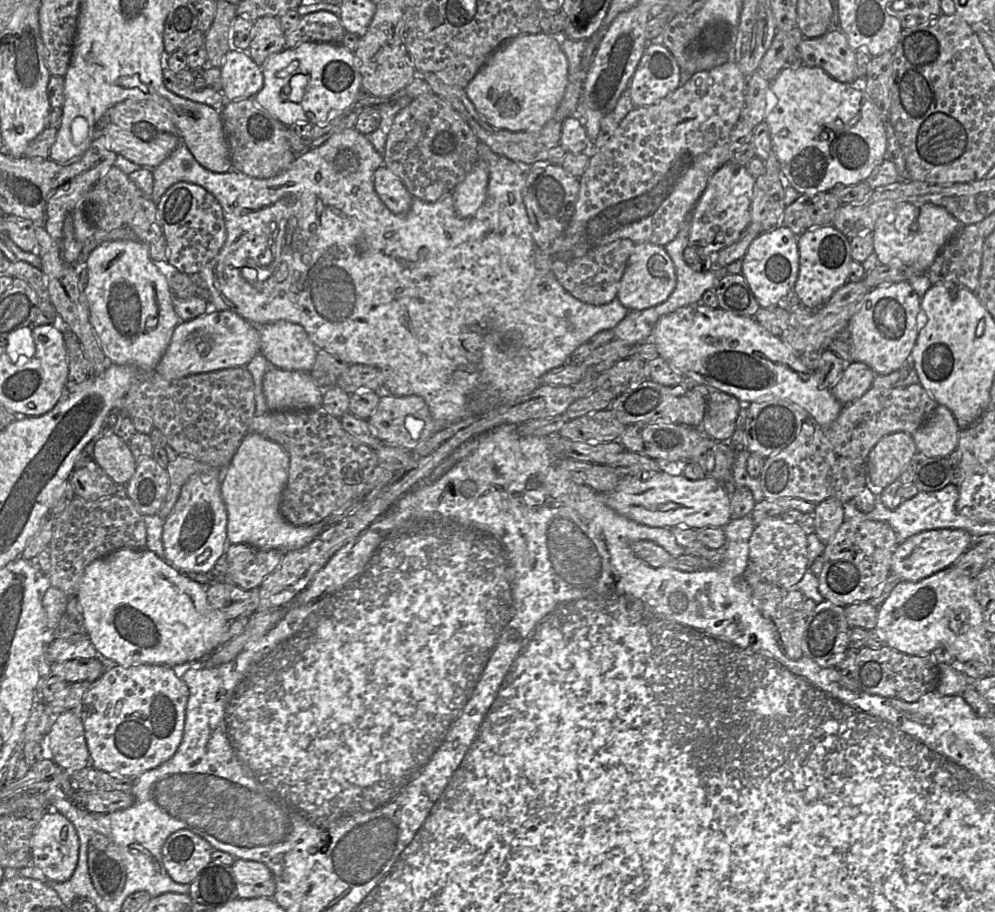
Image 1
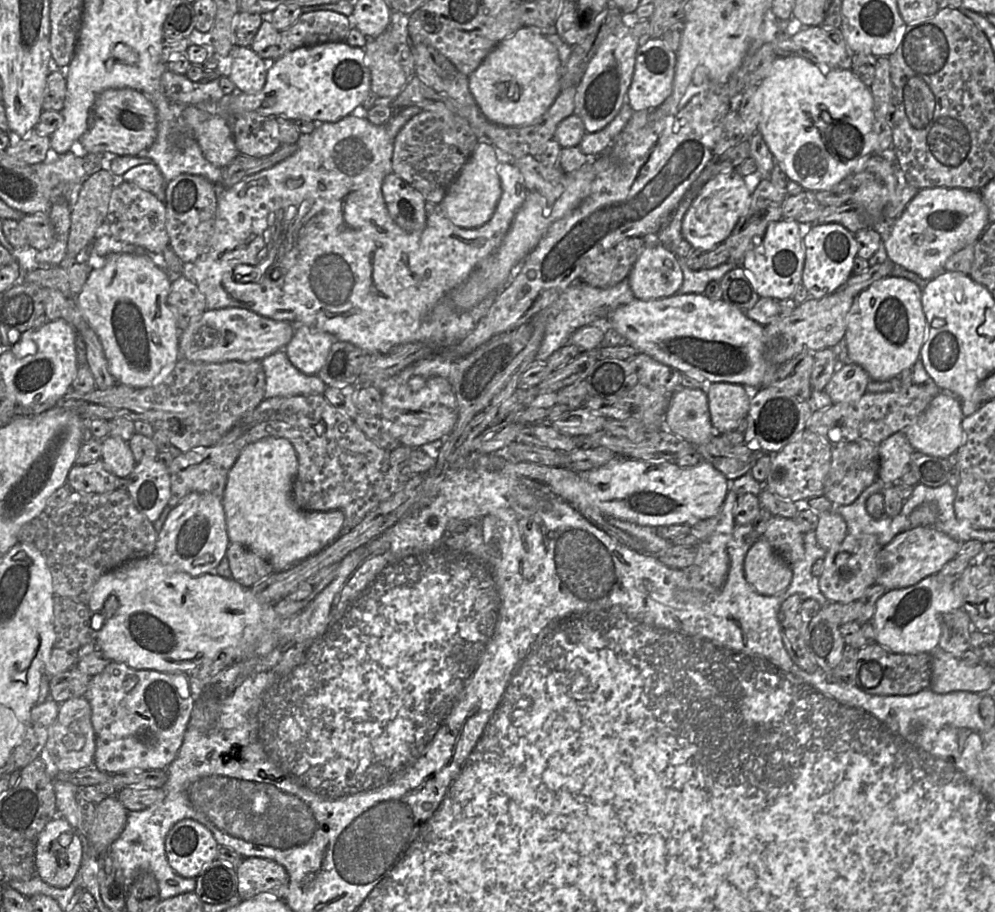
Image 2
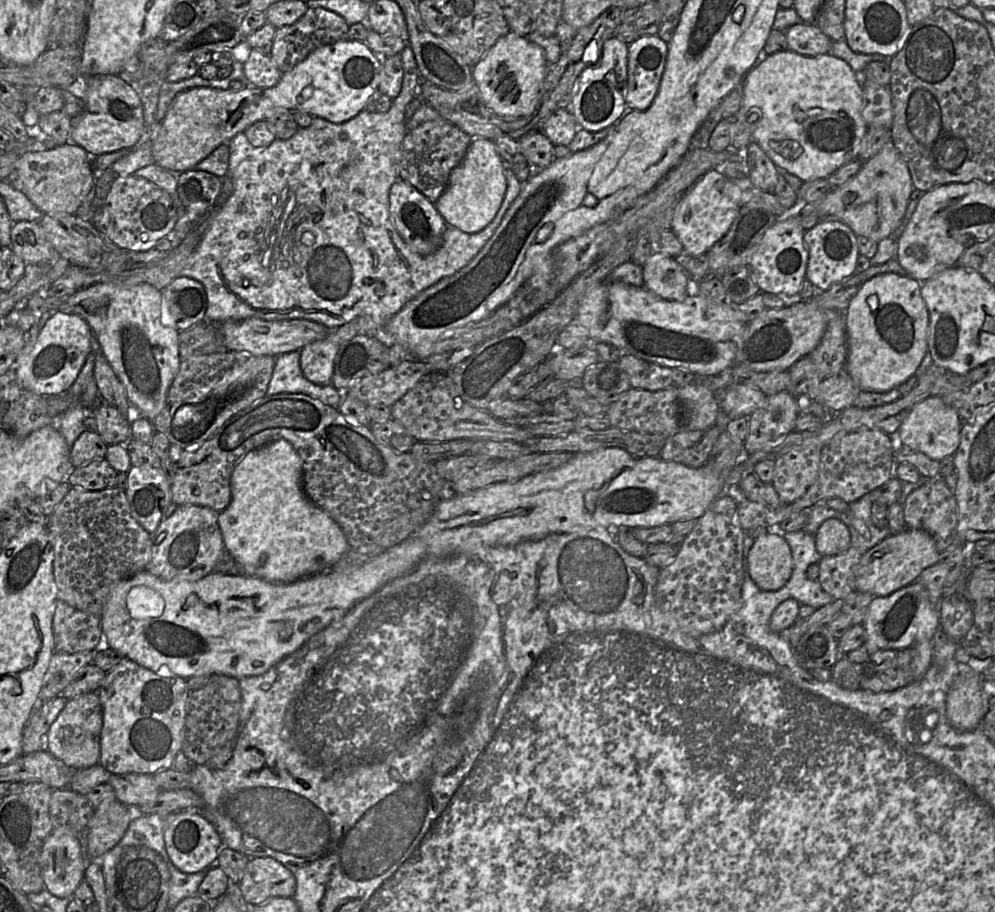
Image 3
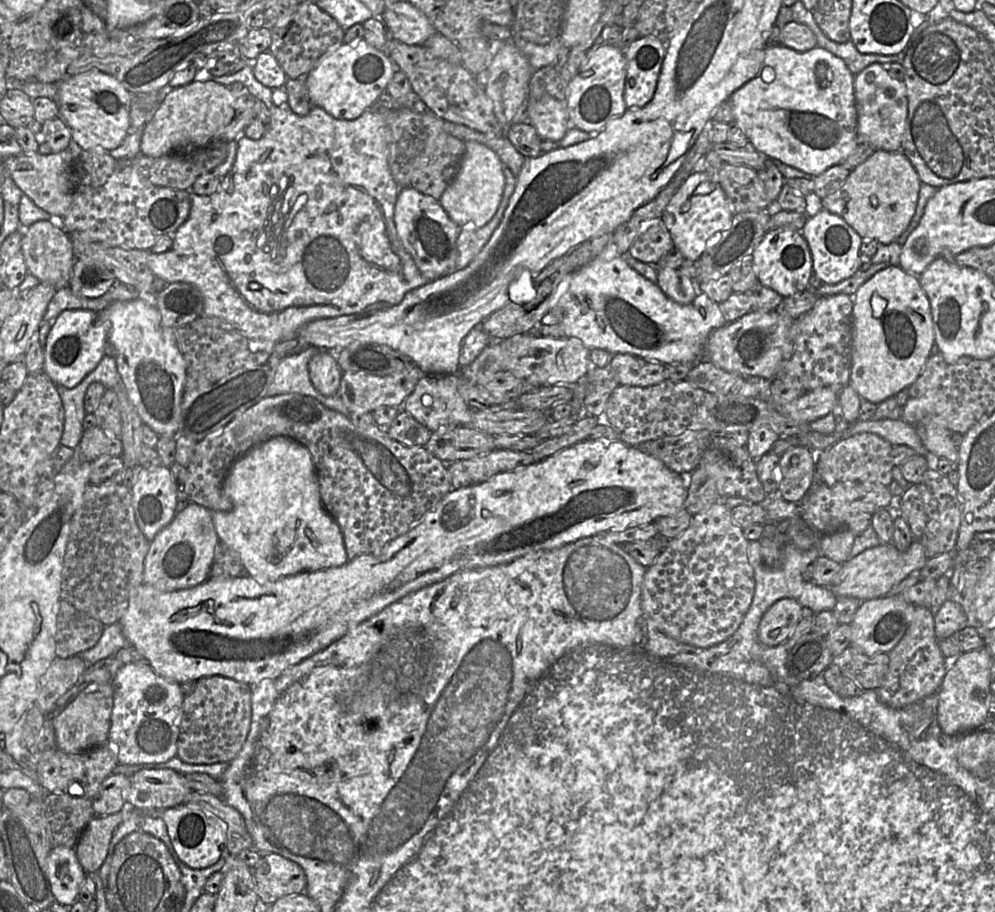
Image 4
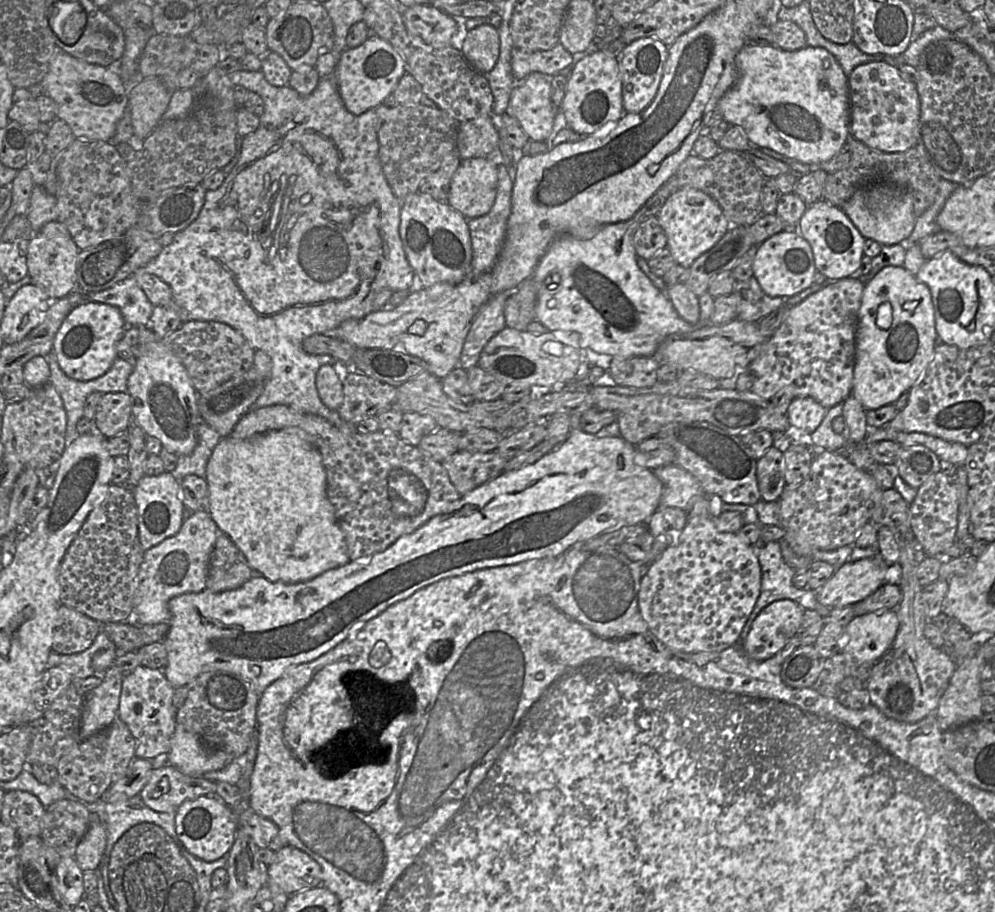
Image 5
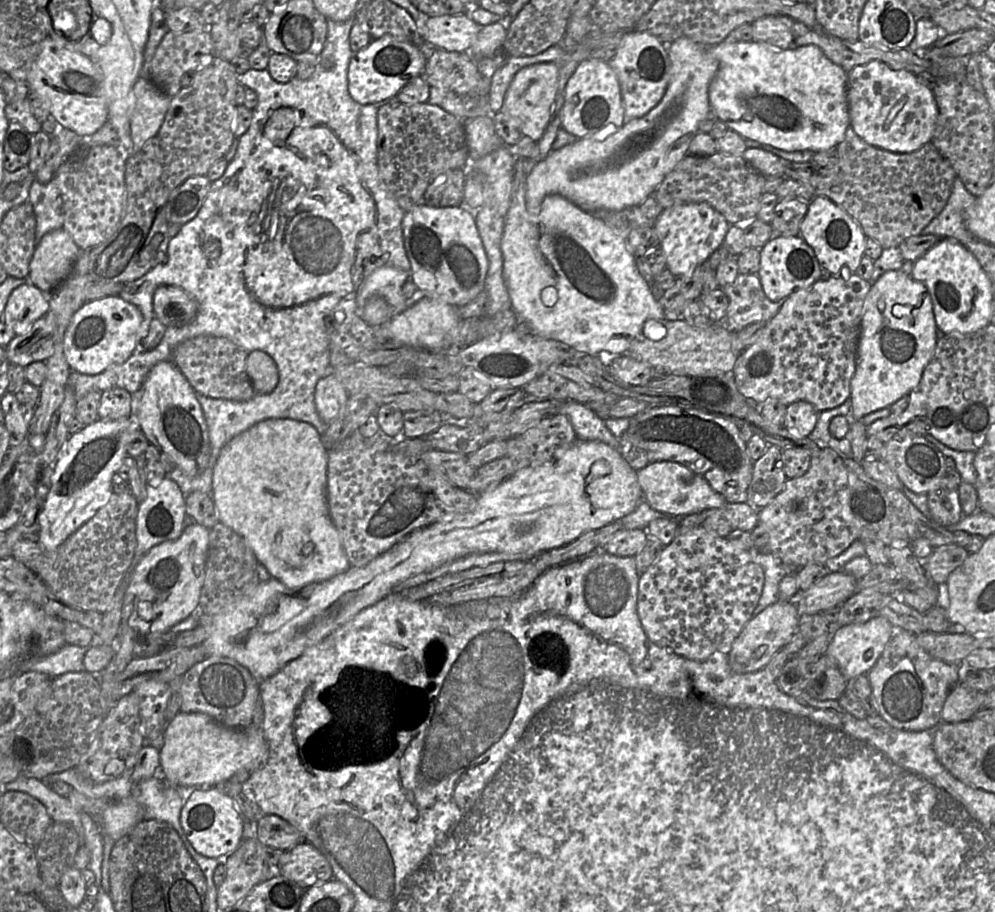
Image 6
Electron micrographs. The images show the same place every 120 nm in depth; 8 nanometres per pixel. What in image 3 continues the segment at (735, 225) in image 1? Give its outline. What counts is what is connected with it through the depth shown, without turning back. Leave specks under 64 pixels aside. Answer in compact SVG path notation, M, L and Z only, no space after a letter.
M712 169L685 191L676 203L671 229L692 257L705 254L729 230L740 210L740 189L734 181Z

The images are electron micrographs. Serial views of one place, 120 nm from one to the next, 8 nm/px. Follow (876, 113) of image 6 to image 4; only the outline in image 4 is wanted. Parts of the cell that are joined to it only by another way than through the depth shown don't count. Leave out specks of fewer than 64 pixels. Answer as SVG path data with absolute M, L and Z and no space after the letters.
M873 63L854 76L854 98L857 109L857 136L868 140L875 149L901 151L908 113L906 87L892 78L882 64Z

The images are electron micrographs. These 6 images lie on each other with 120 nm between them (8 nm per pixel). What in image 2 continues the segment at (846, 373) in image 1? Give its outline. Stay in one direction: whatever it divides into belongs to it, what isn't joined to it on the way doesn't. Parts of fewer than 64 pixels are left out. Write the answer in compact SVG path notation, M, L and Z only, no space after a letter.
M840 364L824 391L833 404L855 402L867 392L866 388L870 379L867 371L859 364Z

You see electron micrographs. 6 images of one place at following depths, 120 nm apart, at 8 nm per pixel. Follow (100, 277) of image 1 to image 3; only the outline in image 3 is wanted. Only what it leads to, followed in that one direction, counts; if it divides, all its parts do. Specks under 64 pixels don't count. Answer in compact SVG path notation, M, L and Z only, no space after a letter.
M98 282L86 288L78 290L67 300L66 303L59 307L59 311L64 312L66 314L78 314L86 320L100 344L100 351L104 354L109 364L113 368L114 372L116 373L117 377L124 385L127 397L131 405L138 409L140 416L145 417L148 420L153 420L163 410L165 406L169 388L174 378L178 374L181 362L179 344L180 331L176 328L170 316L168 320L164 319L162 291L147 283L117 284L113 282Z

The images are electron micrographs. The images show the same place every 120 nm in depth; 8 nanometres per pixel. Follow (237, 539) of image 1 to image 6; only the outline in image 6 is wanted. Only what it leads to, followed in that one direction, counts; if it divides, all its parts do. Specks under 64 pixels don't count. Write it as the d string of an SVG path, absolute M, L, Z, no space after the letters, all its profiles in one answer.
M268 419L232 438L213 469L211 497L219 522L242 536L271 577L290 589L328 580L350 568L328 507L327 453L312 425Z

